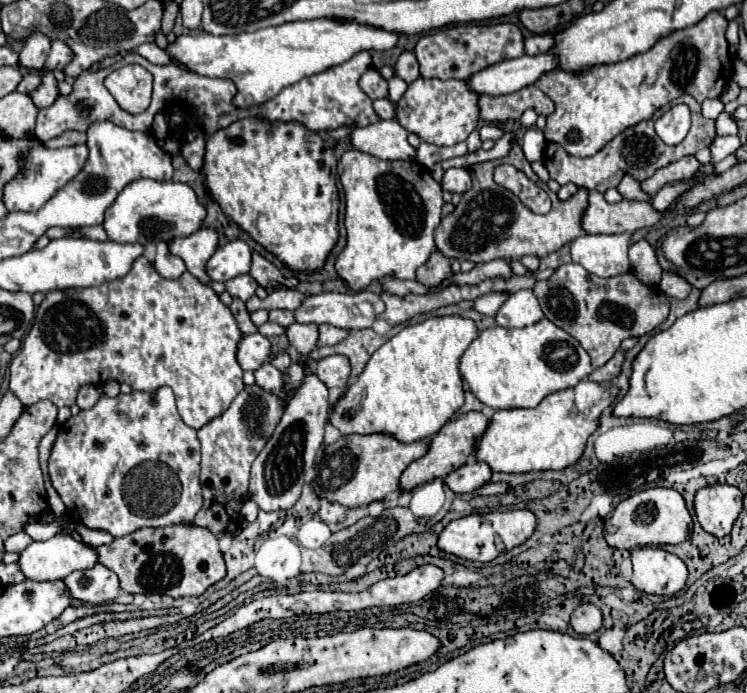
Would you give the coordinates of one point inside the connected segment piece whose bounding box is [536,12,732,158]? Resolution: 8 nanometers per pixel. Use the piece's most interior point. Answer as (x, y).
(593, 106)

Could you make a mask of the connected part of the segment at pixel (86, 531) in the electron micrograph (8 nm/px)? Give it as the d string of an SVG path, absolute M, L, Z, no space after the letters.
M72 522L72 528L80 532L82 540L84 540L88 546L102 546L102 544L110 544L110 542L114 540L112 534L108 534L108 532L92 532L92 528L84 528L84 524Z

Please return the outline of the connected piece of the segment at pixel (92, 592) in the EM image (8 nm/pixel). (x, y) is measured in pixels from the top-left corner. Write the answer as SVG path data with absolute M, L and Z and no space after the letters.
M102 564L84 572L72 572L72 576L64 578L64 584L70 590L70 598L86 604L104 604L120 594L118 576Z

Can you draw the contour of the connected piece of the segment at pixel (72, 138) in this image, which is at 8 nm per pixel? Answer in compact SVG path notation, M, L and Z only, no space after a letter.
M68 130L62 136L44 142L44 146L48 146L48 148L62 148L62 146L76 146L76 144L86 144L86 132Z

